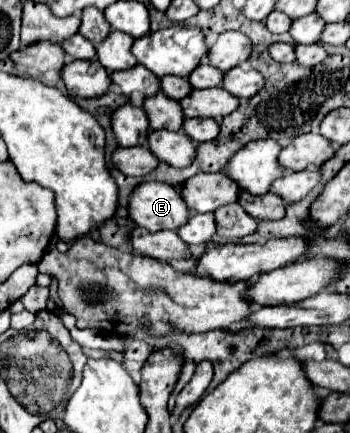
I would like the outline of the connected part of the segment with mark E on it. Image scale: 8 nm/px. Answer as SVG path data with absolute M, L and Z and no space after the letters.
M162 182L140 184L130 196L128 212L130 218L148 232L178 230L190 216L182 194L174 186Z

